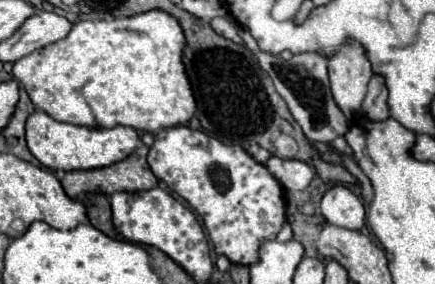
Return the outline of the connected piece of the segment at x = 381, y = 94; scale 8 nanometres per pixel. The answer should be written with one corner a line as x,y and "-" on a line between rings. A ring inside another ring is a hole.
371,77
369,91
363,101
363,115
369,121
385,121
389,119
387,109
387,89
383,89
383,77

